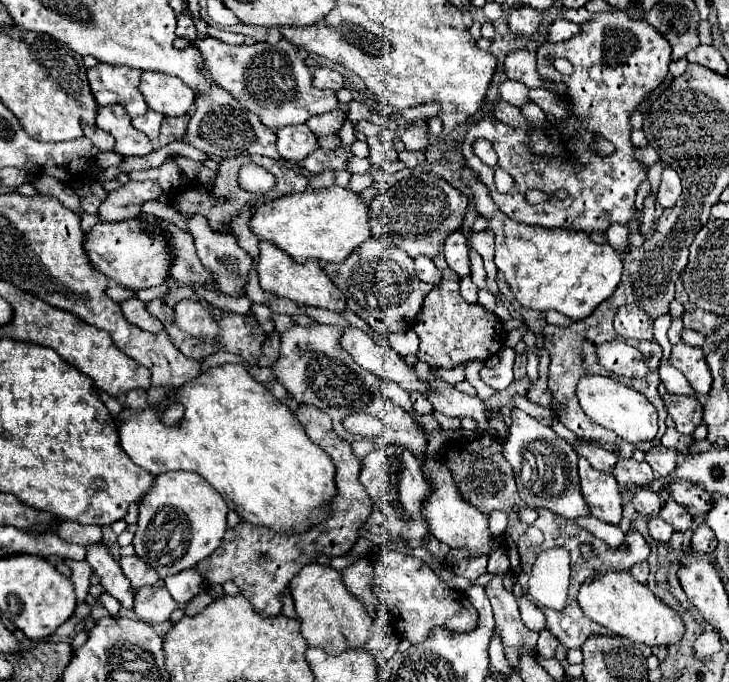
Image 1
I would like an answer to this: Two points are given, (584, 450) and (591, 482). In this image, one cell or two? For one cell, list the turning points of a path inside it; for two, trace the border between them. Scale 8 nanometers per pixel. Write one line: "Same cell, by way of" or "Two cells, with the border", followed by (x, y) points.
Two cells, with the border (579, 457), (585, 457), (590, 462), (590, 465), (594, 466), (594, 469), (597, 469), (598, 471), (603, 471), (604, 473), (612, 474)

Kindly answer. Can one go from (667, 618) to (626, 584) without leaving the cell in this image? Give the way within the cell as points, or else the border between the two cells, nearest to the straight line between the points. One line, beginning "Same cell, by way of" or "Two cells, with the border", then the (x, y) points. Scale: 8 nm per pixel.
Same cell, by way of (644, 604)

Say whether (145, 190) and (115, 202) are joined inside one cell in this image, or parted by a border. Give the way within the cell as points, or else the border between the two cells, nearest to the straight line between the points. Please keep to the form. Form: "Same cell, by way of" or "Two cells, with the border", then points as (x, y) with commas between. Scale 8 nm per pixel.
Same cell, by way of (125, 192)

